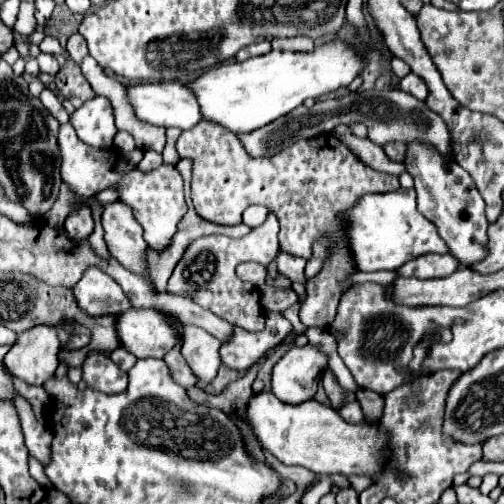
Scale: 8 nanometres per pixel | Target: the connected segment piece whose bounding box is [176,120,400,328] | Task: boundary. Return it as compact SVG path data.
M198 122L198 126L184 130L176 142L176 150L180 154L180 158L192 158L194 160L194 168L192 168L192 202L196 208L196 214L200 214L200 218L212 222L212 224L220 224L220 226L234 226L242 222L242 212L250 206L250 204L262 204L266 208L270 208L278 220L280 220L280 250L292 256L302 256L302 258L310 258L312 250L312 242L314 240L324 240L330 246L330 256L324 270L312 278L306 284L306 302L300 308L300 320L306 326L318 326L318 328L326 328L334 316L336 316L336 306L338 300L342 296L342 292L350 286L346 282L346 278L356 272L350 260L350 252L346 248L346 240L342 236L340 230L340 222L336 218L336 214L340 214L342 210L350 208L356 198L370 194L370 192L392 192L400 188L398 176L394 174L384 174L378 172L370 166L366 166L364 162L360 162L344 144L340 144L332 134L320 134L316 138L310 140L298 140L294 142L288 150L282 150L276 156L264 156L264 158L252 158L248 156L248 152L244 150L240 138L228 130L224 130L222 126L214 124L214 122Z

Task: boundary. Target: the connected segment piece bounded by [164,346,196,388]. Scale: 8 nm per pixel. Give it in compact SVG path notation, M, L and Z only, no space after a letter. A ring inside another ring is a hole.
M180 346L172 348L172 350L164 356L164 362L168 364L170 374L172 374L172 378L174 378L174 382L176 382L176 384L180 384L180 386L184 386L184 388L188 388L188 386L194 386L194 384L196 384L194 374L190 372L190 368L188 368L186 360L184 360L184 358L182 358L182 354L180 354Z

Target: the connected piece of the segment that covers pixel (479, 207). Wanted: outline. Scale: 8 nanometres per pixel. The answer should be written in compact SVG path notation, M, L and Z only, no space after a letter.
M408 142L406 144L408 154L404 160L406 172L414 178L414 188L418 194L418 210L436 224L438 234L442 236L442 240L448 244L450 252L458 258L460 264L470 266L474 262L480 262L486 256L486 228L488 228L488 220L484 216L484 200L480 196L480 192L476 190L476 184L472 182L472 176L456 162L448 162L448 158L444 158L444 154L436 154L436 150L432 150L432 146L424 146L424 142Z

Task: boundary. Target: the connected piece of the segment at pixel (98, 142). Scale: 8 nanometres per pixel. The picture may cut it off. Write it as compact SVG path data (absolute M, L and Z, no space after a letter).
M94 96L84 102L72 116L72 126L78 132L78 138L96 148L110 148L116 134L112 104L104 96Z

